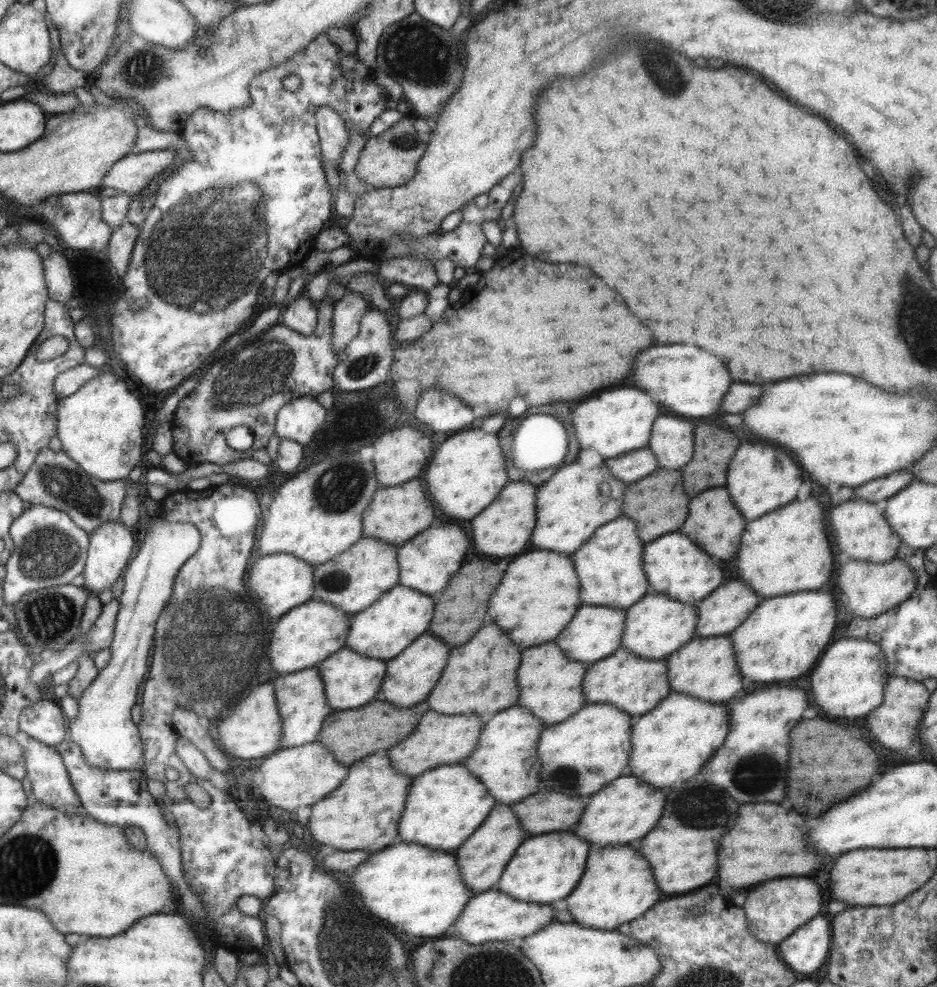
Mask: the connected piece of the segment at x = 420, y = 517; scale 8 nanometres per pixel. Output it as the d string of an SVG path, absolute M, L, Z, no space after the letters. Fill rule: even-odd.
M410 480L402 486L386 488L380 486L380 490L374 494L374 500L370 502L368 510L363 513L364 536L384 540L387 544L402 546L414 538L414 534L426 530L434 520L434 506L428 500L426 492L422 490L420 480Z

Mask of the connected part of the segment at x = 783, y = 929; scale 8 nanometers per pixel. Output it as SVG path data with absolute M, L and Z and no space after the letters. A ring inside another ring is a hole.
M780 878L756 886L747 893L743 909L748 918L750 932L762 942L779 945L794 930L812 920L822 908L820 888L810 878Z

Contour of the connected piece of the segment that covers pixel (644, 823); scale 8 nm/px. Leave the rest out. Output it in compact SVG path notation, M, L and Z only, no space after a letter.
M638 776L618 777L590 798L580 822L574 826L574 832L586 842L598 844L598 846L628 844L632 840L636 842L640 838L643 839L660 820L666 804L664 794L667 793L658 788L646 786L644 782L638 782Z

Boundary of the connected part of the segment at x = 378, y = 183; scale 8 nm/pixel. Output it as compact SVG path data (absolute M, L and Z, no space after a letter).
M410 114L402 117L394 126L388 128L379 136L368 136L367 144L360 153L360 158L356 162L354 173L368 183L374 189L392 186L402 186L416 174L416 164L426 152L428 143L421 141L417 137L416 128L414 128L415 115Z

